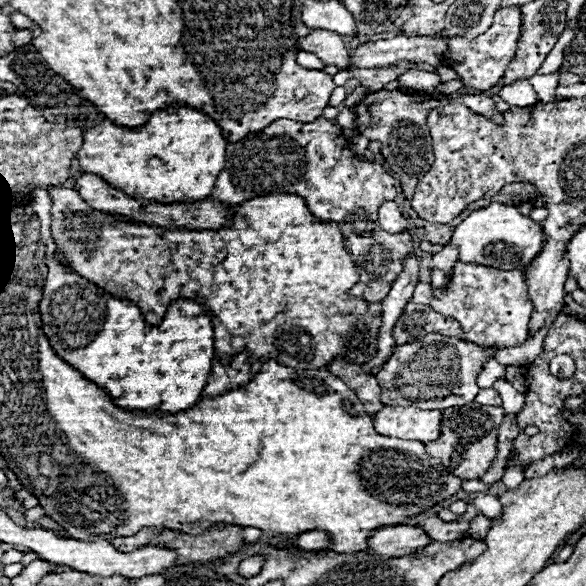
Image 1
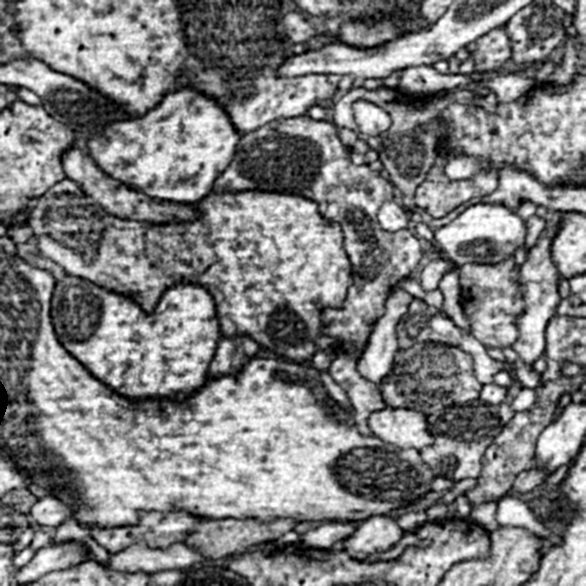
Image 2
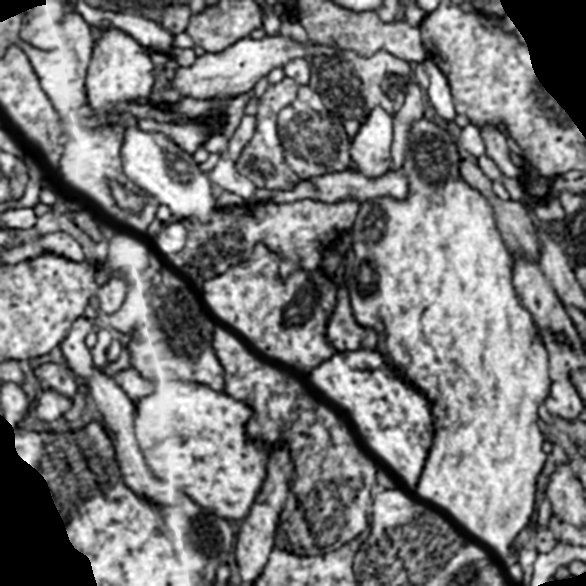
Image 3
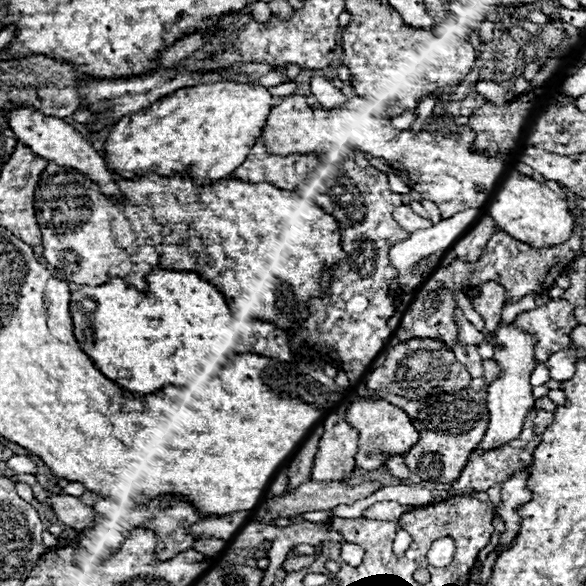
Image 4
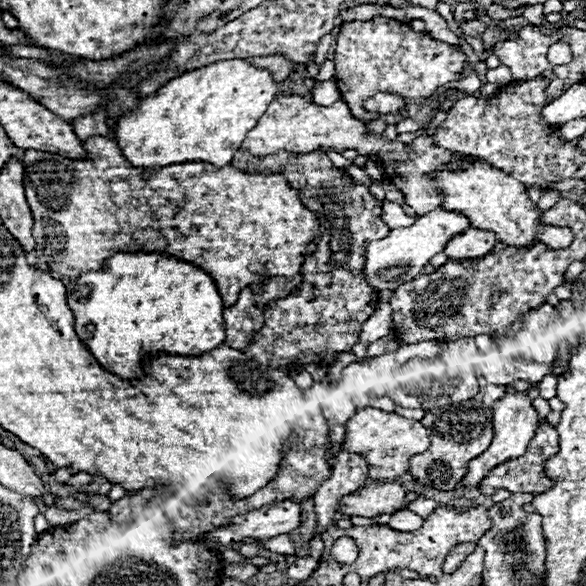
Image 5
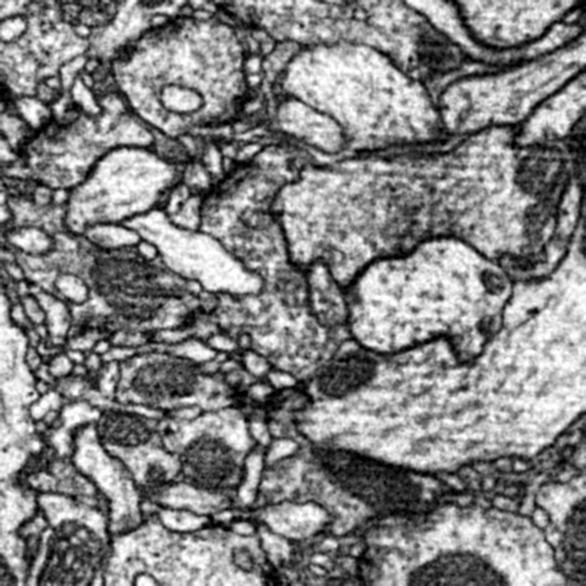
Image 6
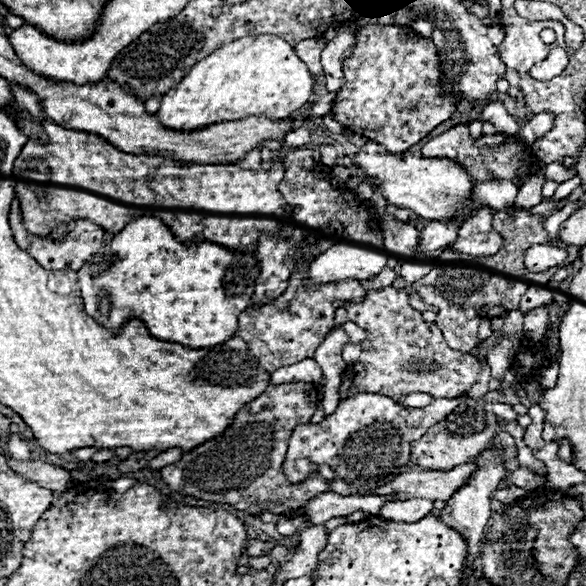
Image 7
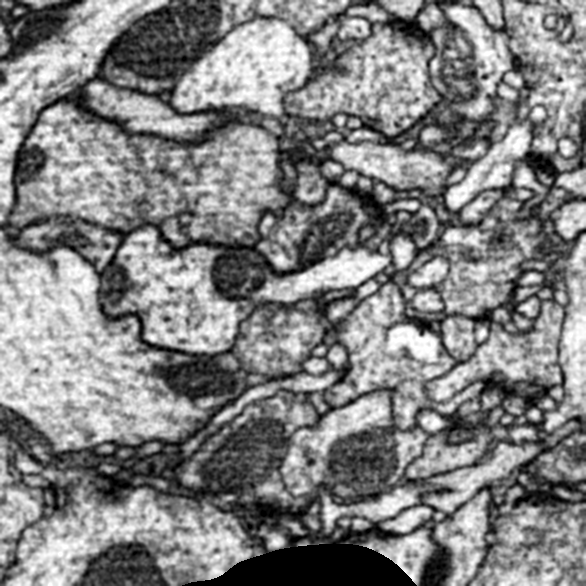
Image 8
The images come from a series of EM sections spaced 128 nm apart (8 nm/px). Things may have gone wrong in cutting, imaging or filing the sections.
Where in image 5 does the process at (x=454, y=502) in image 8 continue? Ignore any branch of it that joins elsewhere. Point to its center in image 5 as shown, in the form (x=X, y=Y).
(x=369, y=502)

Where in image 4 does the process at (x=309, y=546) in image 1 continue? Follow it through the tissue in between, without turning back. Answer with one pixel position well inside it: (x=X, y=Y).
(x=387, y=511)

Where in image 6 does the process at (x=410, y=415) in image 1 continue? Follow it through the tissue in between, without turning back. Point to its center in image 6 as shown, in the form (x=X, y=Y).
(x=212, y=446)

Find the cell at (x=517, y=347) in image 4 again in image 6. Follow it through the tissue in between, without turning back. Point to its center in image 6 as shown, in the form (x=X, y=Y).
(x=107, y=475)

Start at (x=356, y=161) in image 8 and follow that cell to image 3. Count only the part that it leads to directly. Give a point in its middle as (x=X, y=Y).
(x=120, y=71)

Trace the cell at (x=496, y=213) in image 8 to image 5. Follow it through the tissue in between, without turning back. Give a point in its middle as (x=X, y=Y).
(x=455, y=303)

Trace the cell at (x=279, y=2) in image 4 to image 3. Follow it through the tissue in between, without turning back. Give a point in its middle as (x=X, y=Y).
(x=48, y=406)

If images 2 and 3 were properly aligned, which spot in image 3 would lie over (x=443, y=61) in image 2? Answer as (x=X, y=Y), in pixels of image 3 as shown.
(x=39, y=234)

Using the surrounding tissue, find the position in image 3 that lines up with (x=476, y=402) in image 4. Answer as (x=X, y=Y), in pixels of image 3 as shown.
(x=322, y=74)

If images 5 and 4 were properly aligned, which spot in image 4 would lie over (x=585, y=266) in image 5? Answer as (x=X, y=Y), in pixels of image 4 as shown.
(x=583, y=252)

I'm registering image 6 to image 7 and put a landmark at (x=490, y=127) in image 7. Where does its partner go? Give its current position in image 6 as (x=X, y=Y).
(x=93, y=117)

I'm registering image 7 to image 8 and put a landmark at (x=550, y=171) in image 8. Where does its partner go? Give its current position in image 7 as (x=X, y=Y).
(x=548, y=182)

